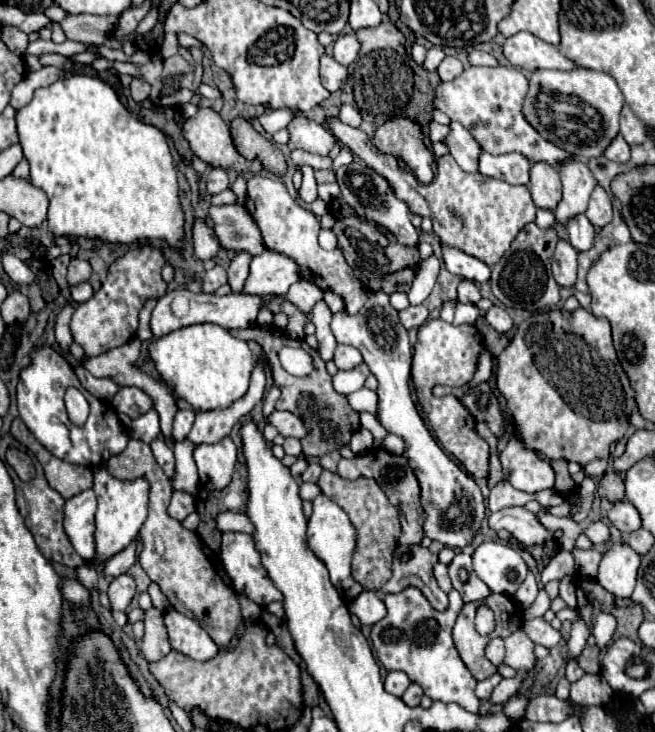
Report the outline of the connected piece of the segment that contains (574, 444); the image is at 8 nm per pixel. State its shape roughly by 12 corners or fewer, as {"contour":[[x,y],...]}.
{"contour":[[535,314],[497,358],[519,436],[609,458],[635,394],[611,324]]}

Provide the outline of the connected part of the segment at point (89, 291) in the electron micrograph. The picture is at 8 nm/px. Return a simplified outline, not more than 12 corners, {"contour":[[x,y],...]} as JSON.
{"contour":[[89,282],[71,286],[71,298],[85,302],[93,296]]}

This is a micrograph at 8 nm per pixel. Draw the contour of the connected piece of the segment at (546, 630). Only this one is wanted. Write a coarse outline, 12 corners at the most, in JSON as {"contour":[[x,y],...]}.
{"contour":[[543,618],[523,624],[535,644],[553,648],[561,642],[561,632]]}

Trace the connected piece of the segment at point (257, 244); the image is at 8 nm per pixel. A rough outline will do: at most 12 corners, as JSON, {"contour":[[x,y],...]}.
{"contour":[[237,204],[211,206],[223,250],[265,250],[255,220]]}

